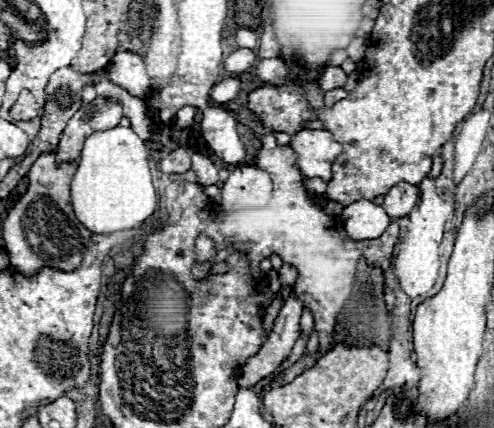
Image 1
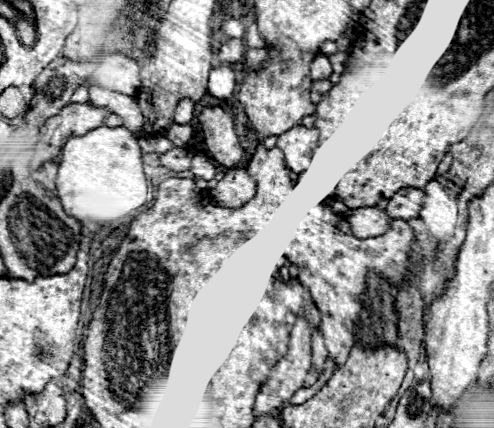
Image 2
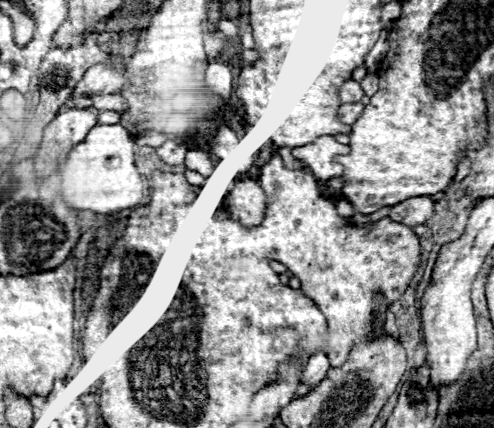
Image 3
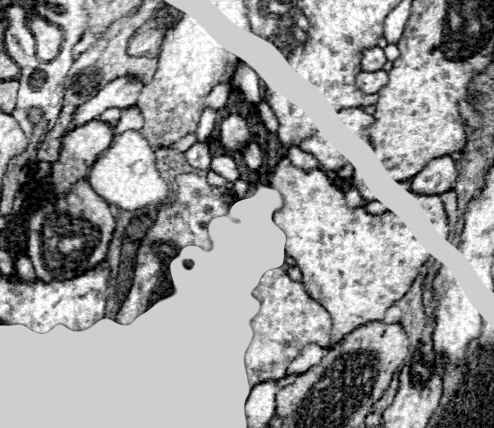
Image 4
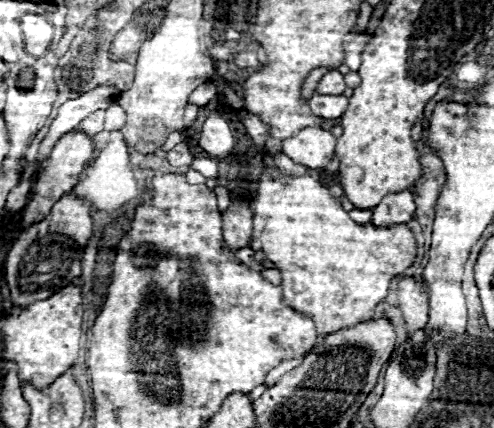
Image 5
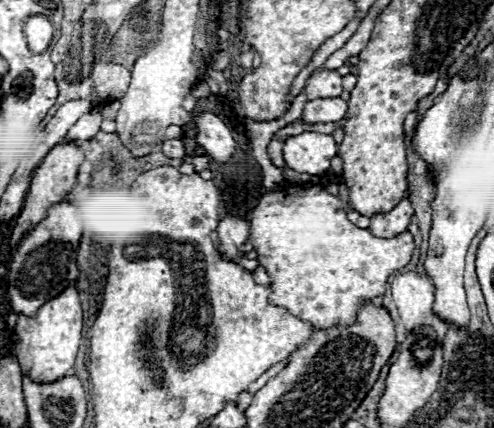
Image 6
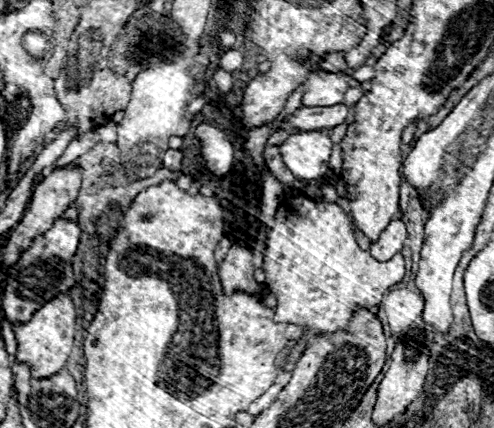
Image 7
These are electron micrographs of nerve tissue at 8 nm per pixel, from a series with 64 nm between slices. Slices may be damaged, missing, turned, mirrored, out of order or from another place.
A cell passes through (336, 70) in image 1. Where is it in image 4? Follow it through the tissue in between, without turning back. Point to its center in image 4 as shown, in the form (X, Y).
(373, 59)

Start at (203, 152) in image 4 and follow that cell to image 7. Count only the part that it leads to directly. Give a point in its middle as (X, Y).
(173, 160)

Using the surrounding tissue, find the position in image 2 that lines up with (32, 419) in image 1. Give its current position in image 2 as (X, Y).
(21, 410)

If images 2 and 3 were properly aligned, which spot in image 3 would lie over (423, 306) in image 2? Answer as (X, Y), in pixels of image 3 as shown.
(415, 305)

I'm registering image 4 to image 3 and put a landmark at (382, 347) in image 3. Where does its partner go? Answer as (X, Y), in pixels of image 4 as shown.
(383, 338)

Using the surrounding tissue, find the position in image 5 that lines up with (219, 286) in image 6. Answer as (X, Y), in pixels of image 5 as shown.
(225, 290)

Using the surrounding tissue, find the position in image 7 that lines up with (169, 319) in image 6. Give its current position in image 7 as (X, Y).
(169, 339)

